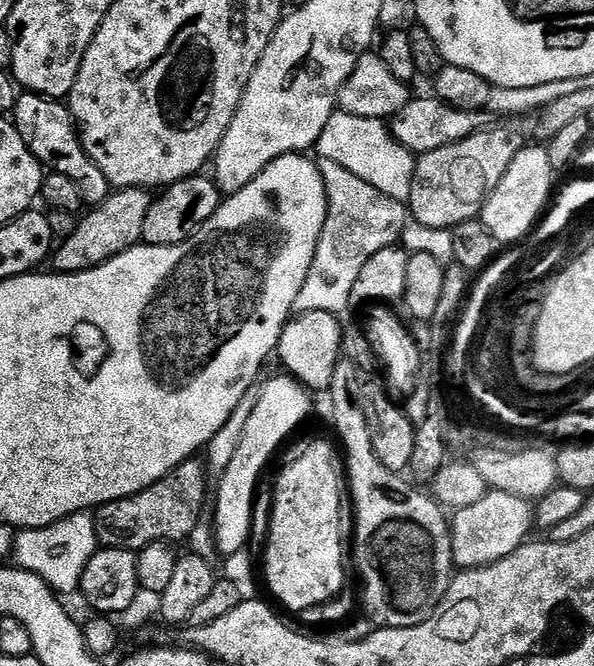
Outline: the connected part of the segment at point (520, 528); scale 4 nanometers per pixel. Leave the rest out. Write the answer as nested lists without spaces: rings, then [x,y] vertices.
[[[489,490],[482,502],[474,502],[474,506],[459,509],[451,517],[452,563],[457,569],[484,568],[488,564],[497,564],[502,558],[514,554],[529,539],[528,531],[534,528],[534,508],[529,501],[518,498],[514,494]]]

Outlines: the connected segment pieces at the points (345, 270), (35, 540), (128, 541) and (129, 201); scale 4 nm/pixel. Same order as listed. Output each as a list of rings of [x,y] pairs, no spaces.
[[[320,160],[319,166],[326,188],[328,213],[314,250],[314,260],[310,262],[310,272],[306,274],[306,282],[302,282],[302,290],[298,290],[298,298],[294,298],[294,309],[297,313],[322,310],[344,314],[352,304],[350,290],[354,290],[362,266],[366,266],[378,250],[391,248],[401,239],[410,212],[401,201],[386,198],[386,194],[374,190],[374,186],[362,182],[362,178],[350,174],[346,166],[329,160]]]
[[[76,512],[73,516],[62,518],[45,528],[25,528],[17,531],[12,547],[15,567],[30,574],[38,574],[57,594],[72,591],[75,593],[86,570],[86,562],[90,562],[90,558],[98,551],[95,539],[84,540],[84,518],[84,512]]]
[[[199,459],[183,460],[174,470],[170,470],[154,486],[134,494],[130,498],[118,498],[114,502],[95,509],[96,533],[95,539],[105,548],[125,548],[131,552],[141,552],[146,546],[154,542],[187,541],[194,529],[201,527],[200,515],[204,512],[204,472],[206,468]]]
[[[121,188],[113,191],[106,202],[95,205],[80,216],[78,230],[70,238],[59,241],[50,256],[51,271],[56,274],[78,274],[94,270],[110,262],[118,254],[137,247],[143,241],[142,225],[150,210],[154,196],[142,188]]]

